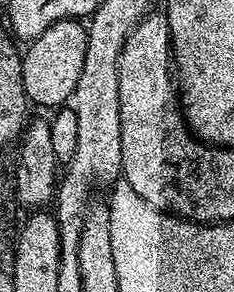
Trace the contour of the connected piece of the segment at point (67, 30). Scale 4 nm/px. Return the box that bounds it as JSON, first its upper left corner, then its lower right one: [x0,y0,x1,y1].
[22,19,88,109]

